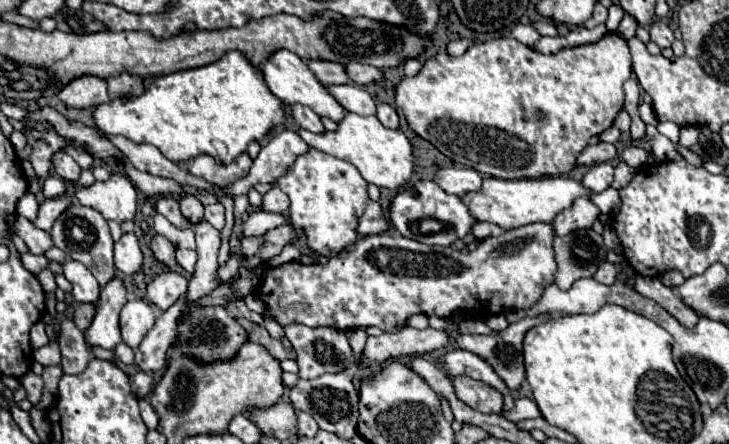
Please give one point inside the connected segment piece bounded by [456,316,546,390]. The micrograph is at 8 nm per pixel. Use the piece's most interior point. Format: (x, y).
(502, 350)

